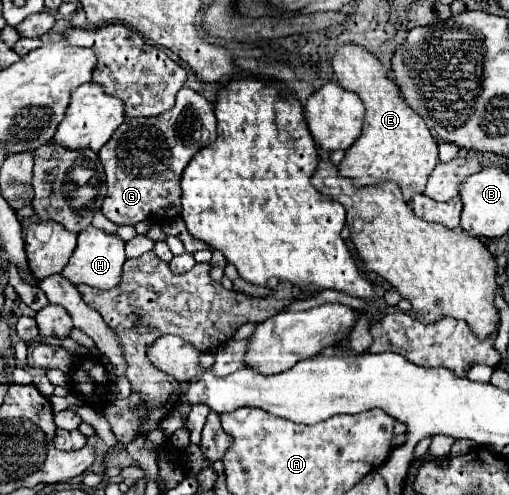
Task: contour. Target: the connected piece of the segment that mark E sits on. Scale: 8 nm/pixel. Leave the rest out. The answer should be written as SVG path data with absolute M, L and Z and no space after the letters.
M355 45L339 47L333 57L333 71L339 85L357 93L365 105L363 133L345 151L345 157L339 165L339 175L355 179L357 187L393 181L401 187L403 199L409 203L417 193L425 191L427 177L439 161L437 143L431 137L425 121L411 107L407 107L399 95L395 81L387 77L383 65L375 61L375 57L371 57L367 51Z

